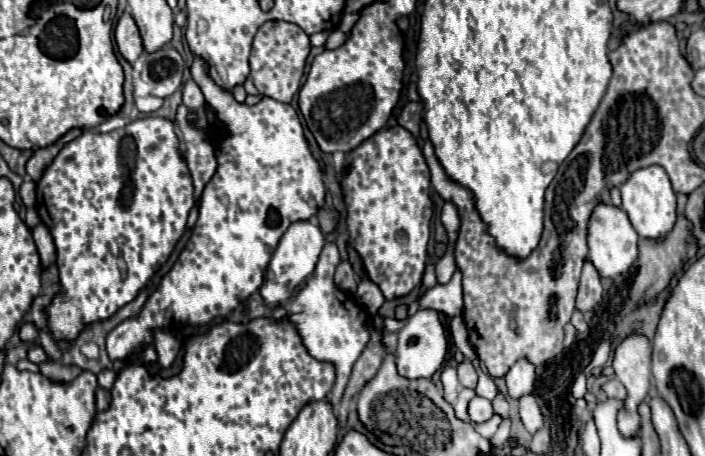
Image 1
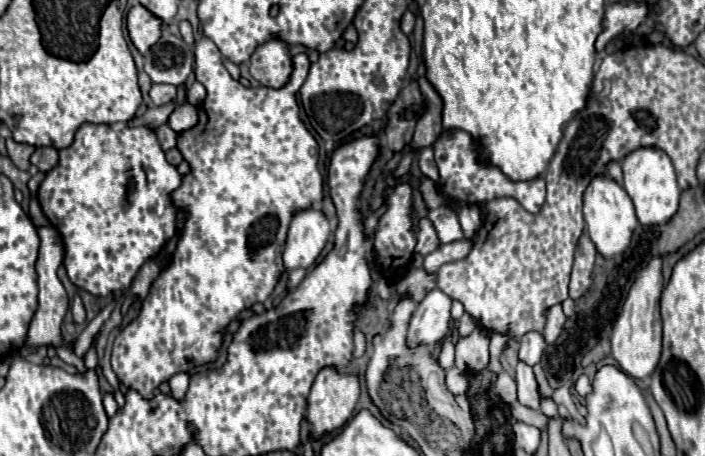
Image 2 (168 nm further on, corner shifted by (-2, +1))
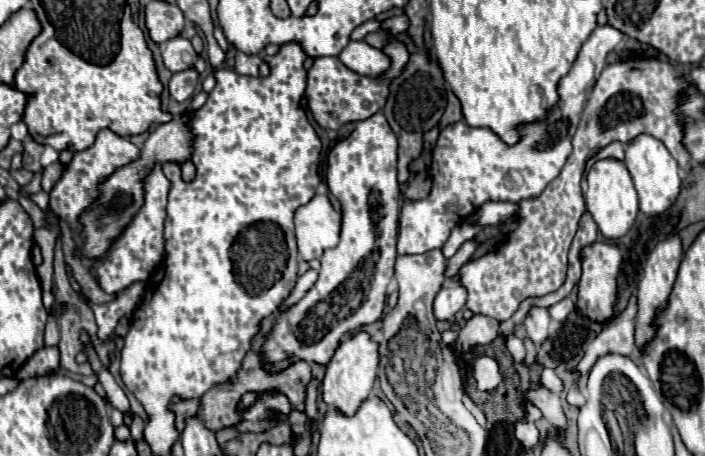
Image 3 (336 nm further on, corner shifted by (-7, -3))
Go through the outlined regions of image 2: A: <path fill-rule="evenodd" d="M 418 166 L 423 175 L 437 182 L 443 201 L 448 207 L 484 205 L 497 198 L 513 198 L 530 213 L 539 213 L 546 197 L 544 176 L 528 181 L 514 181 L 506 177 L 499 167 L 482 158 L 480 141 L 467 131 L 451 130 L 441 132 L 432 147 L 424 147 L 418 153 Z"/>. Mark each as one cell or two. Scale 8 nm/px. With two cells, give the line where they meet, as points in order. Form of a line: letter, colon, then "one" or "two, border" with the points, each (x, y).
A: two, border (432, 147), (433, 160), (438, 173), (437, 182)

